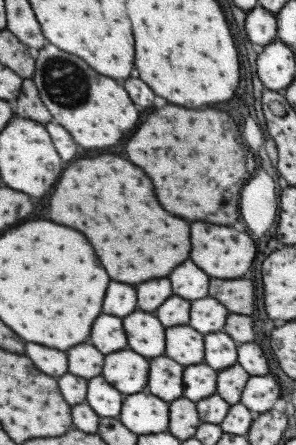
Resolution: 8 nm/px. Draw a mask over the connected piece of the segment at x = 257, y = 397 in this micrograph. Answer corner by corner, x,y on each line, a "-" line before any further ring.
271,376
248,377
242,389
239,403
251,412
259,414
271,410
273,402
279,397
279,386

